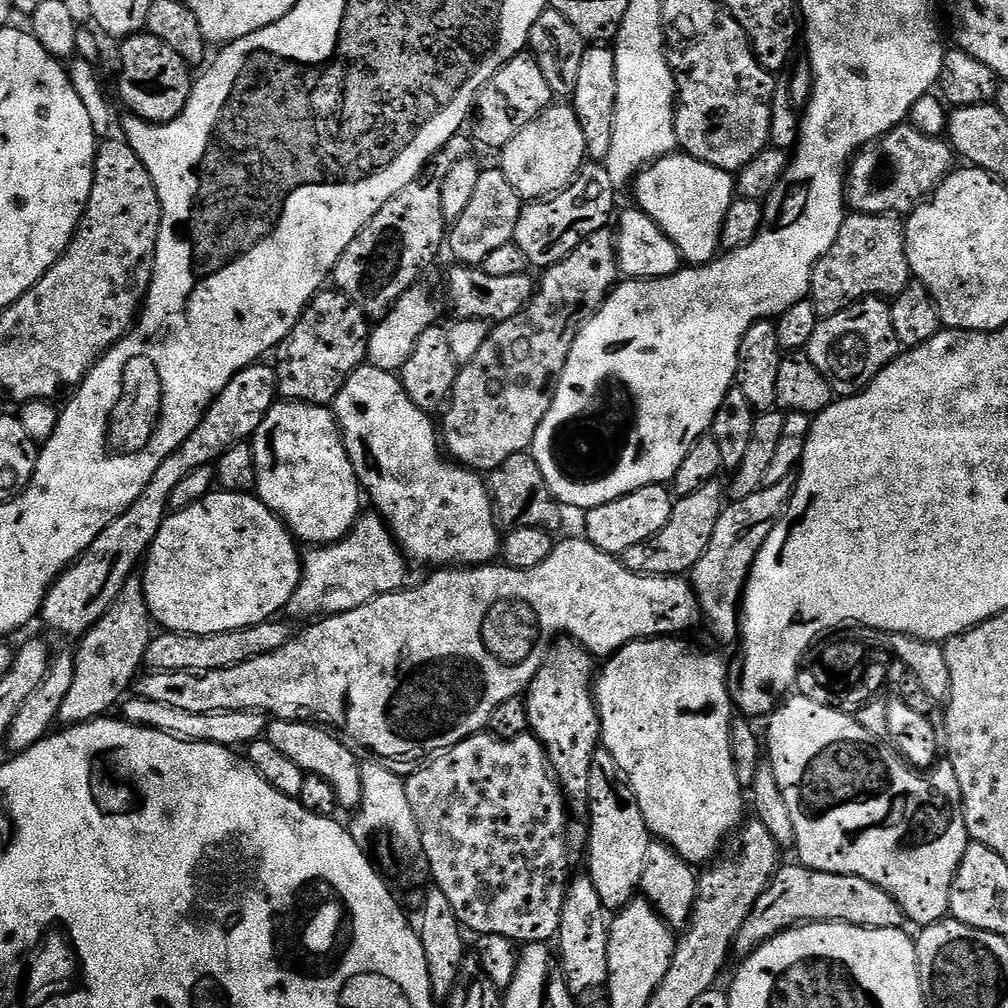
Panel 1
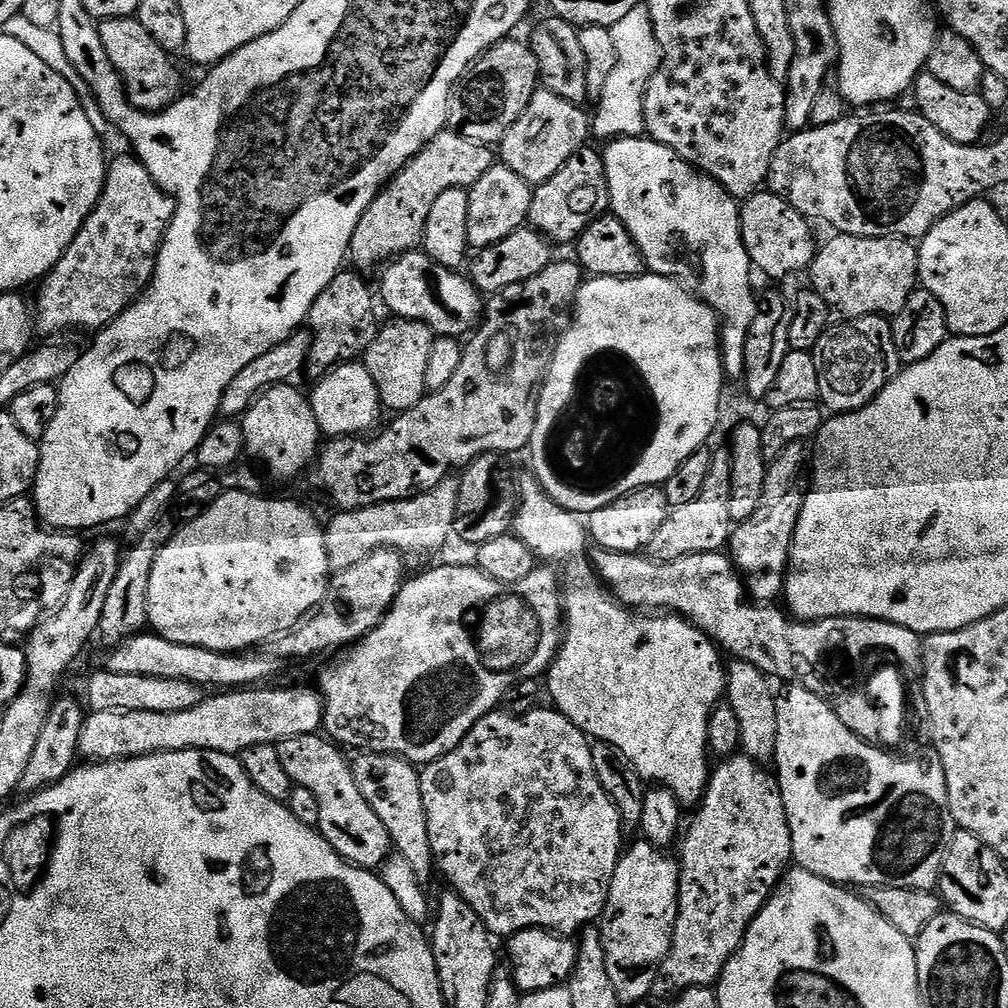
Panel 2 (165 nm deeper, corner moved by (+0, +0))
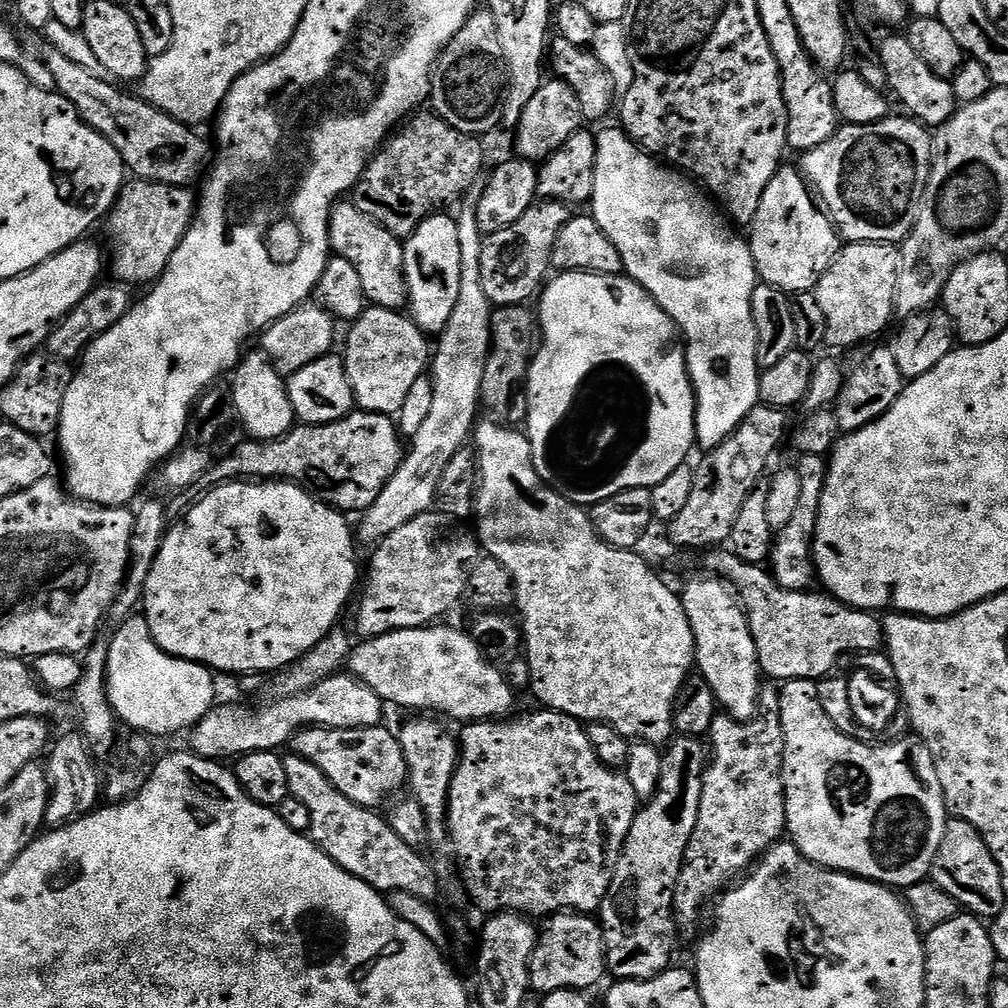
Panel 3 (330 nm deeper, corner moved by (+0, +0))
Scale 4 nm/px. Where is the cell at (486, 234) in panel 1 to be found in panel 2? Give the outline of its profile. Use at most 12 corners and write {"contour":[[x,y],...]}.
{"contour":[[499,162],[468,189],[469,249],[525,227],[533,191]]}

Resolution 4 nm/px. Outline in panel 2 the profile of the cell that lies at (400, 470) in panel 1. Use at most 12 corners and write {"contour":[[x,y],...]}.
{"contour":[[363,363],[339,364],[310,392],[325,437],[381,423],[378,386]]}

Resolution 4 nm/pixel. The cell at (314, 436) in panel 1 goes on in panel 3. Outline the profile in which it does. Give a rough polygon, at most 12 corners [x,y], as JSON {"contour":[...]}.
{"contour":[[263,351],[230,376],[236,415],[253,440],[298,423],[288,385]]}

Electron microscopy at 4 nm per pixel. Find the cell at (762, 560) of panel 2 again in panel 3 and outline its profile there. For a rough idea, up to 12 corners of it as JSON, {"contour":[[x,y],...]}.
{"contour":[[800,456],[802,498],[779,529],[770,557],[776,581],[791,592],[817,583],[812,539],[828,460]]}

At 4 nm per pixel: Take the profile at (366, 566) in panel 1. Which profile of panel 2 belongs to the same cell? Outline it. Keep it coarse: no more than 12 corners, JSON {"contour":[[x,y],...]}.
{"contour":[[459,479],[409,500],[337,511],[329,565],[380,548],[438,551],[456,527]]}

